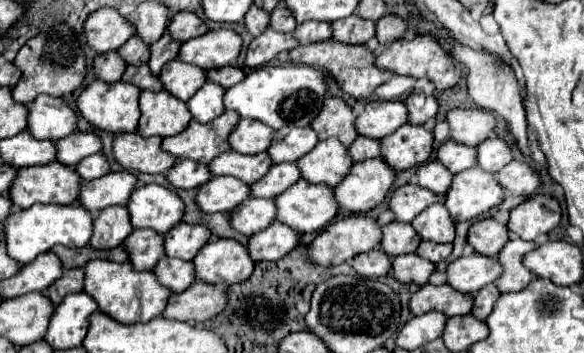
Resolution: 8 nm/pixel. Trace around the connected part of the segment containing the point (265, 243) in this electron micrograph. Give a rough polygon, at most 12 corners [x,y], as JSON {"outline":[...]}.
{"outline":[[274,222],[250,236],[250,256],[278,260],[302,234]]}

